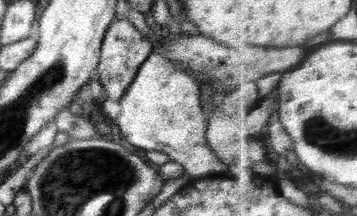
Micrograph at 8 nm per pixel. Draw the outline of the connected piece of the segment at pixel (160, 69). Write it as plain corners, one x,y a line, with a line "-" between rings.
154,51
140,66
138,73
130,86
126,88
125,95
119,100
120,112
115,119
117,136
120,140
144,150
158,150
169,156
169,160
183,166
185,174
190,180
206,176
228,175
232,171
221,160
215,157
214,151
208,146
206,138
207,107
206,100
200,95
200,86
195,77
178,69
171,60

